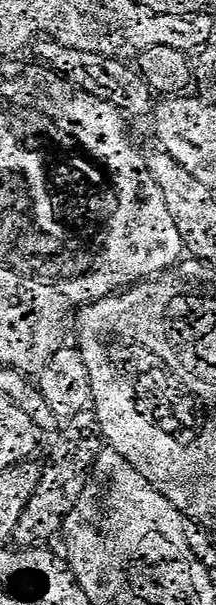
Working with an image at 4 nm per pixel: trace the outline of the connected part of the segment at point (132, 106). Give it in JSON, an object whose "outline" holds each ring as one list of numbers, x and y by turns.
{"outline":[[48,39,34,41,31,49,32,52,37,52,36,60,40,64,60,73,78,89,111,103,130,118,145,117,148,113,150,116,154,112,155,94,140,72,134,66,133,69,129,66,132,64,107,55,95,55,91,51,75,51,71,47,63,47,63,43]]}

